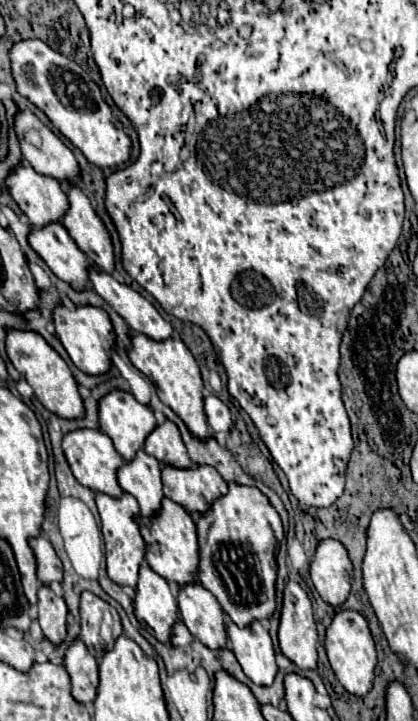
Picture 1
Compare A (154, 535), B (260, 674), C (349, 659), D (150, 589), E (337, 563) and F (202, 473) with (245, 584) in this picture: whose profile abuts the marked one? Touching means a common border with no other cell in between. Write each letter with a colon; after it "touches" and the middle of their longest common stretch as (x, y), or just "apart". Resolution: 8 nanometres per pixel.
A: touches (197, 545)
B: touches (238, 625)
C: apart
D: apart
E: apart
F: touches (213, 501)

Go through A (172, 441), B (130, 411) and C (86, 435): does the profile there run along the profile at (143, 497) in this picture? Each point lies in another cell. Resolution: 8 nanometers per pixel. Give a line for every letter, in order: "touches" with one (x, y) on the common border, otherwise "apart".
A: touches (152, 456)
B: touches (134, 455)
C: touches (116, 477)

